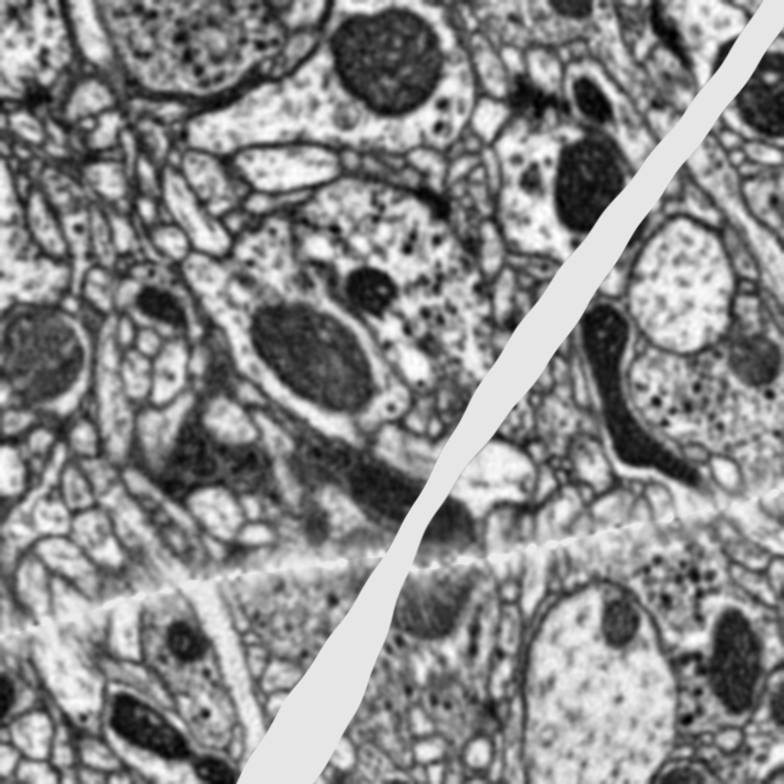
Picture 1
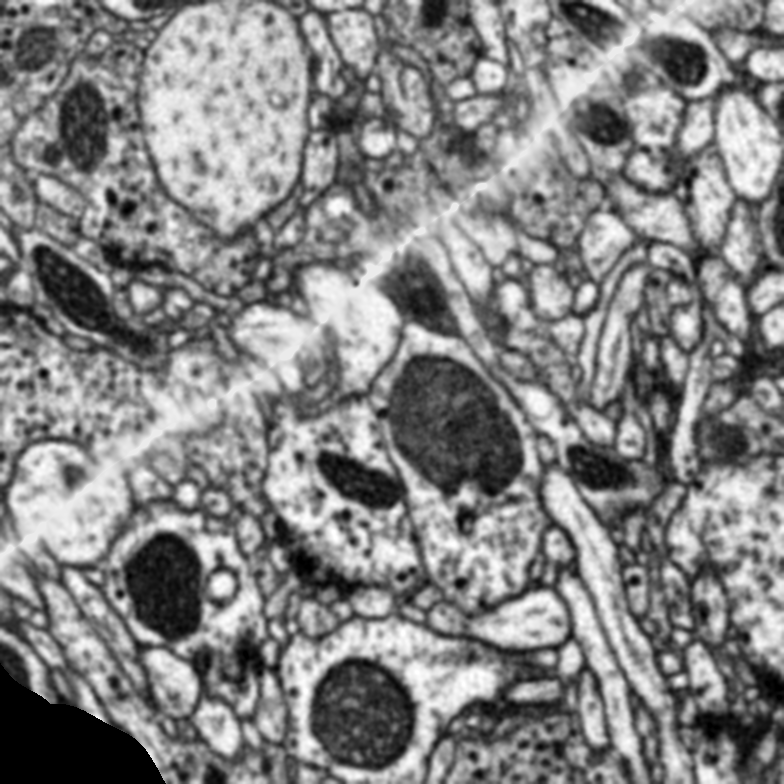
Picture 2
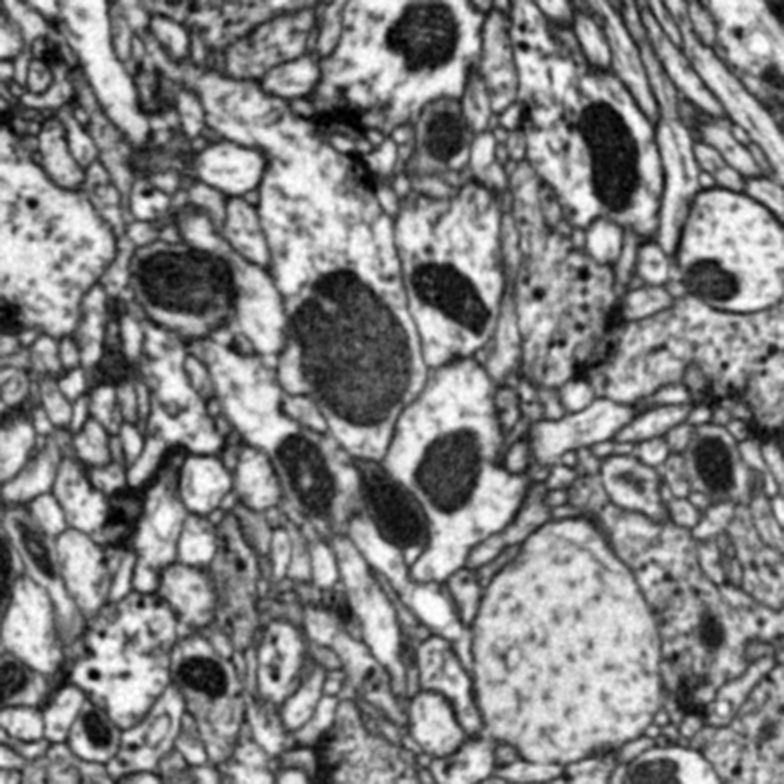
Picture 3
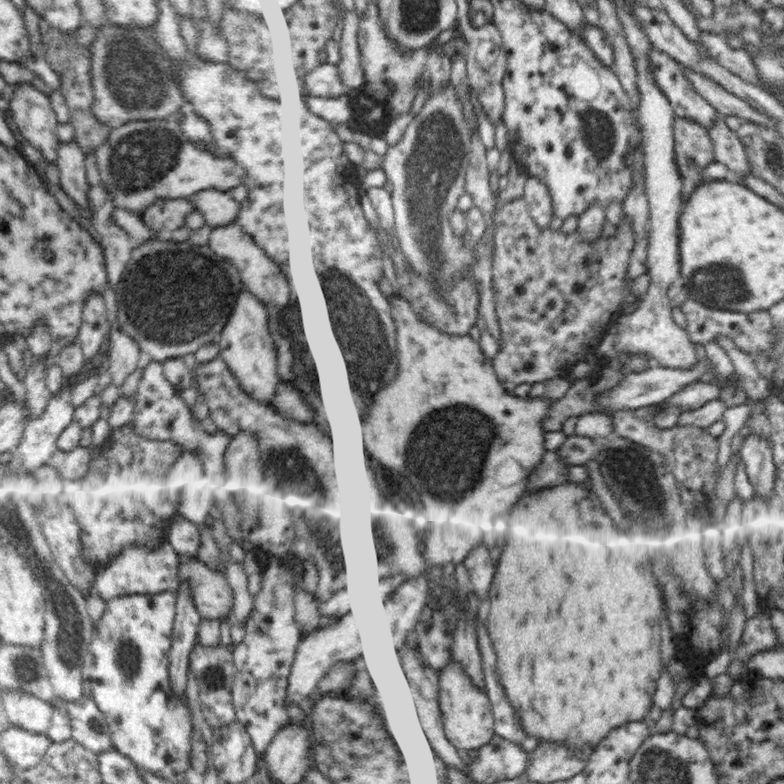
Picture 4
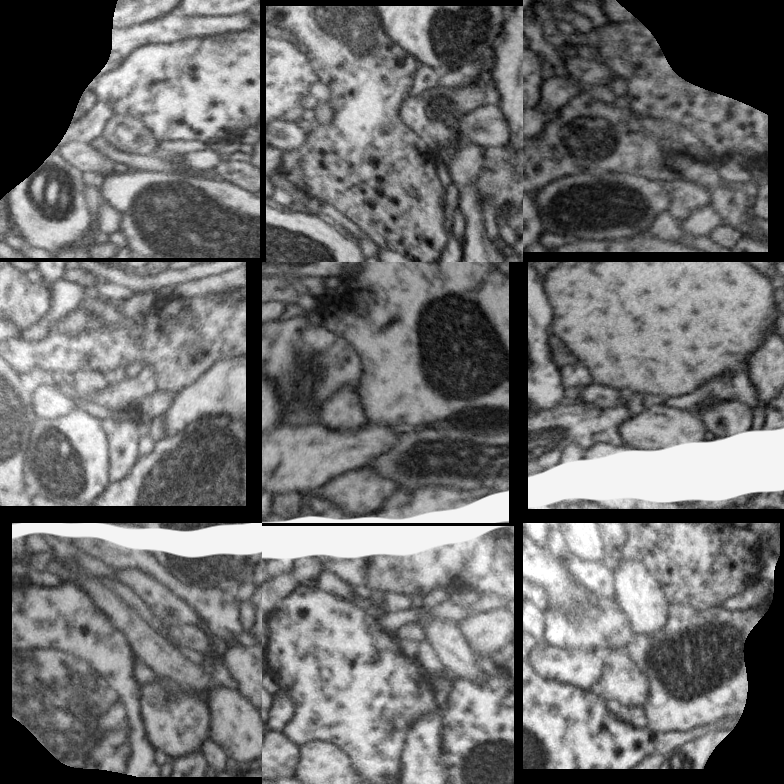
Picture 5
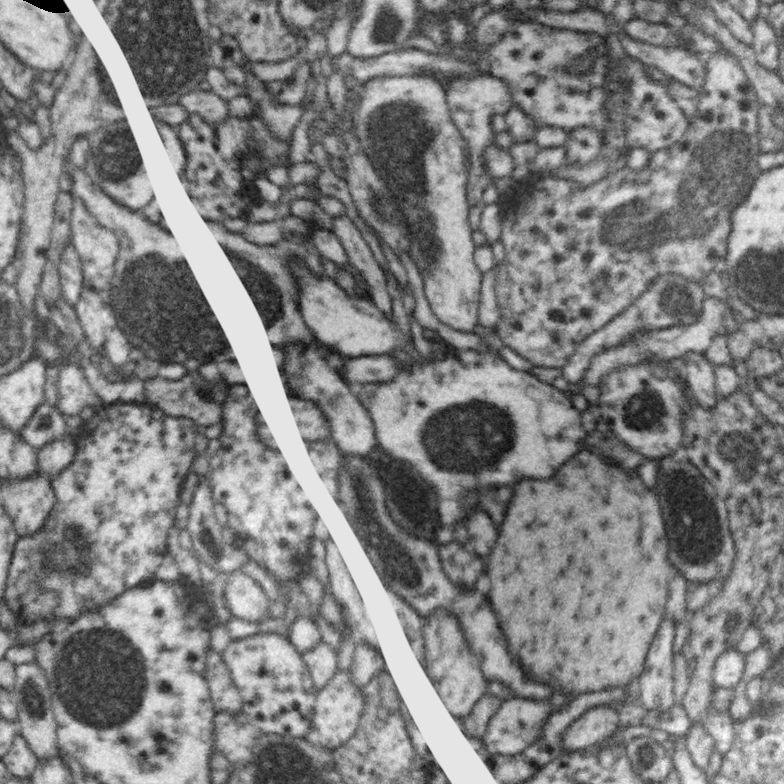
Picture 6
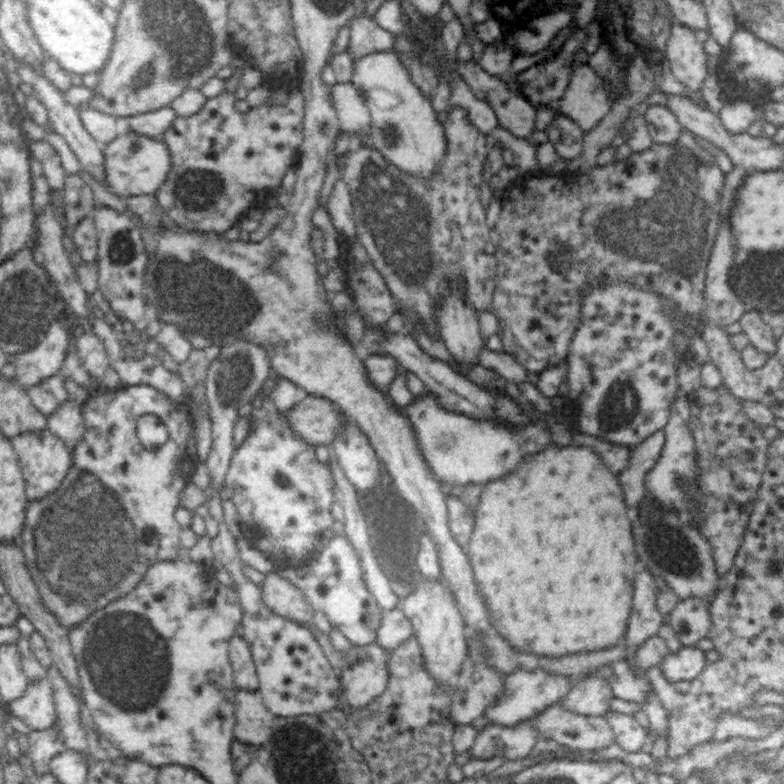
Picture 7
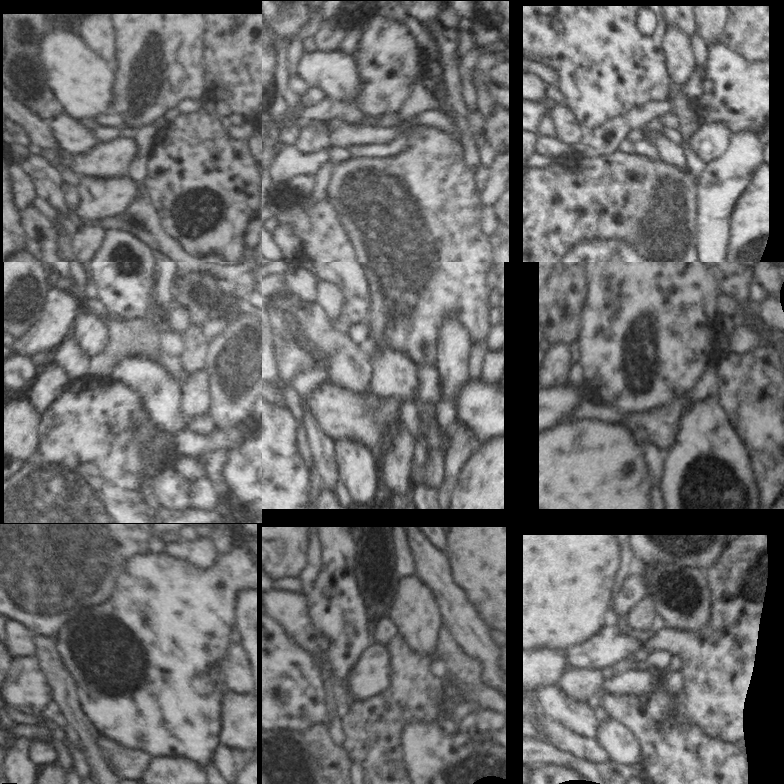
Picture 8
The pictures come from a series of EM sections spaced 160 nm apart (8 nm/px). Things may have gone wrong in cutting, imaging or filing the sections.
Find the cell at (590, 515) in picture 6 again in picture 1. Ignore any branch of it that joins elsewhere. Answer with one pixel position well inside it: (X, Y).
(599, 726)

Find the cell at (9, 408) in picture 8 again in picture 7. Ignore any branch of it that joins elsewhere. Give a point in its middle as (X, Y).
(46, 461)

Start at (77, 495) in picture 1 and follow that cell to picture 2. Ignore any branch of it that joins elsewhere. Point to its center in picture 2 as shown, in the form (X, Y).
(686, 326)

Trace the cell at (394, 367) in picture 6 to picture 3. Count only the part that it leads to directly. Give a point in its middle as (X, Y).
(299, 408)

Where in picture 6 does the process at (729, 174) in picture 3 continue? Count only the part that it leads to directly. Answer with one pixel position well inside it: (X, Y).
(576, 260)

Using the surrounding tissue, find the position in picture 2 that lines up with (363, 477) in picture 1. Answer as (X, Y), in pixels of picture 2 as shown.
(423, 302)

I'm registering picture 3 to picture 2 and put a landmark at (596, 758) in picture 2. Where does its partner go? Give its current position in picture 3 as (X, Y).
(176, 35)

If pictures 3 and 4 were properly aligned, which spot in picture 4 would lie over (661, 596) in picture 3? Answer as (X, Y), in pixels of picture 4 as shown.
(669, 584)

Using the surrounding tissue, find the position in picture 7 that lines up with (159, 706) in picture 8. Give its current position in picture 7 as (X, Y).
(168, 705)

